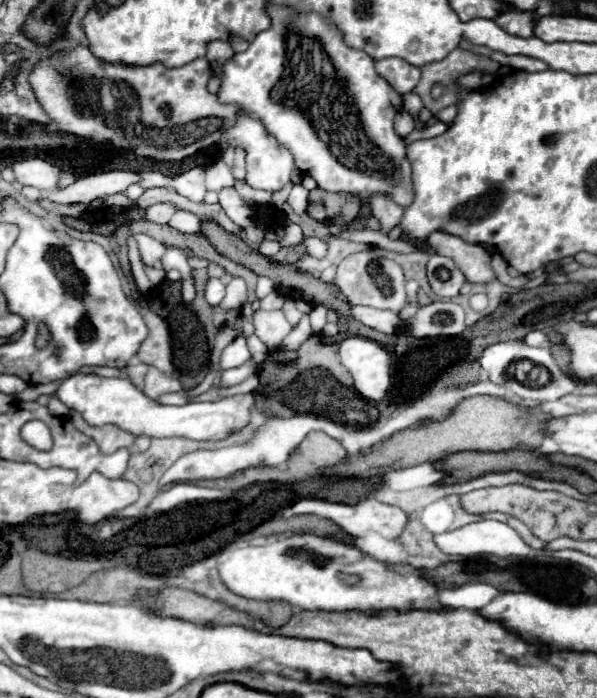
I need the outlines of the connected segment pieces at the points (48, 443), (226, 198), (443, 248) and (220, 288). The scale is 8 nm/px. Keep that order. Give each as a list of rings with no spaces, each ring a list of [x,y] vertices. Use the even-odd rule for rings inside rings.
[[[28,421],[26,433],[22,433],[22,439],[24,439],[28,445],[40,449],[40,451],[52,447],[52,435],[50,435],[50,429],[48,429],[42,421]]]
[[[224,189],[224,191],[220,191],[220,203],[228,209],[228,217],[230,217],[238,227],[246,229],[246,227],[254,221],[252,209],[250,209],[248,203],[244,203],[242,199],[238,199],[238,197],[234,197],[234,195],[236,195],[234,189]]]
[[[432,233],[432,237],[428,237],[426,243],[432,251],[454,259],[458,269],[464,273],[466,281],[486,285],[496,279],[490,265],[490,255],[482,245],[460,241],[460,237],[452,237],[448,233]]]
[[[210,277],[210,279],[206,281],[204,297],[206,297],[206,301],[208,301],[210,307],[216,305],[216,303],[220,303],[220,301],[224,299],[224,283],[222,283],[220,279],[216,279],[216,277]]]

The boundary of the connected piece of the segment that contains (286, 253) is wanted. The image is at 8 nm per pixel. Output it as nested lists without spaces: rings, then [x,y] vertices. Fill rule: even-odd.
[[[296,247],[296,249],[282,249],[278,255],[274,255],[272,259],[274,261],[280,261],[280,263],[294,263],[294,259],[302,253],[302,247]]]

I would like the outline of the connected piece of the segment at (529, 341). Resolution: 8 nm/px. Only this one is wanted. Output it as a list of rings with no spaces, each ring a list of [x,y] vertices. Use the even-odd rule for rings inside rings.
[[[530,331],[522,341],[526,345],[534,345],[534,347],[550,347],[550,341],[542,331]]]

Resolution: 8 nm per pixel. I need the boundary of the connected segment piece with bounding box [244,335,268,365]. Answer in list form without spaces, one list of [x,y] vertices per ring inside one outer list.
[[[244,335],[246,337],[246,343],[248,343],[248,349],[252,353],[252,359],[256,365],[260,365],[264,361],[264,357],[268,355],[268,349],[266,345],[256,337],[256,335]]]

